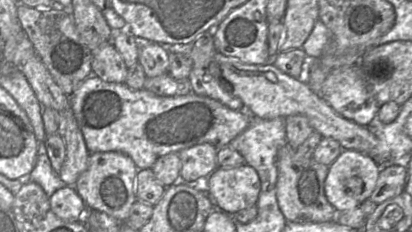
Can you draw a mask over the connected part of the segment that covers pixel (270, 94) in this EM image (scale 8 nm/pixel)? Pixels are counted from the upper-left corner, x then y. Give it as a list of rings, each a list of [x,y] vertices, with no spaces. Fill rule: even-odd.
[[[216,52],[208,66],[208,72],[220,83],[224,90],[239,98],[247,110],[256,117],[274,119],[300,114],[308,119],[312,129],[322,137],[330,137],[339,142],[342,149],[353,149],[368,154],[380,142],[367,127],[348,120],[315,94],[302,79],[283,73],[273,64],[245,64],[234,57]]]

